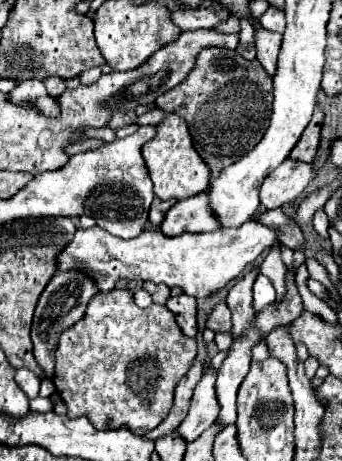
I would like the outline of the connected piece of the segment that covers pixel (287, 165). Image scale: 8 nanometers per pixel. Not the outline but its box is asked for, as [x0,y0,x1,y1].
[261,158,317,210]

